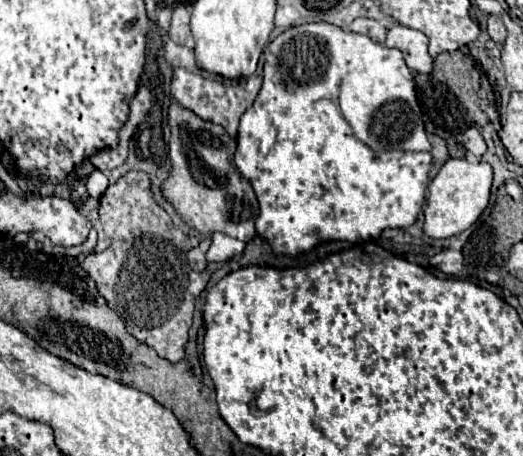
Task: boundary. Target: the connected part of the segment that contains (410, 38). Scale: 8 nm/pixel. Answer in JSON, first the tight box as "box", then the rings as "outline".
{"box":[387,25,433,73],"outline":[[[395,25],[387,33],[387,47],[395,47],[405,55],[405,63],[415,73],[431,73],[433,59],[427,53],[429,39],[415,29],[409,29],[405,25]]]}

